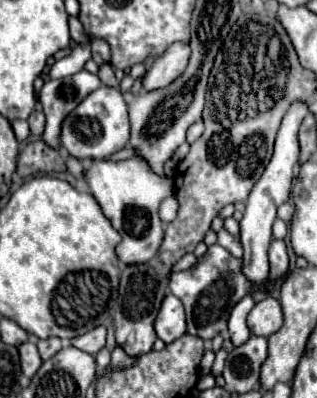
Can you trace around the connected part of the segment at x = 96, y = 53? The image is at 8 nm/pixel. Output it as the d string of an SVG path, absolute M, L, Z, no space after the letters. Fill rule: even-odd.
M94 38L90 40L92 59L100 66L111 59L110 47L106 41Z

